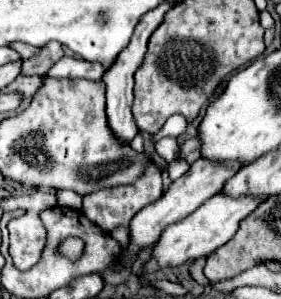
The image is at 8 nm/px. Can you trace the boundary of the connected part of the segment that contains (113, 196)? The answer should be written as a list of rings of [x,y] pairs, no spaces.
[[[150,164],[146,168],[146,174],[138,180],[138,182],[132,182],[132,184],[126,184],[126,186],[116,186],[114,190],[100,190],[100,192],[94,192],[90,196],[84,196],[84,206],[82,206],[82,212],[92,220],[92,222],[100,222],[104,230],[114,230],[116,226],[128,226],[130,218],[142,210],[144,206],[148,206],[150,202],[156,202],[158,198],[162,196],[162,178],[160,178],[160,170],[158,166]]]

